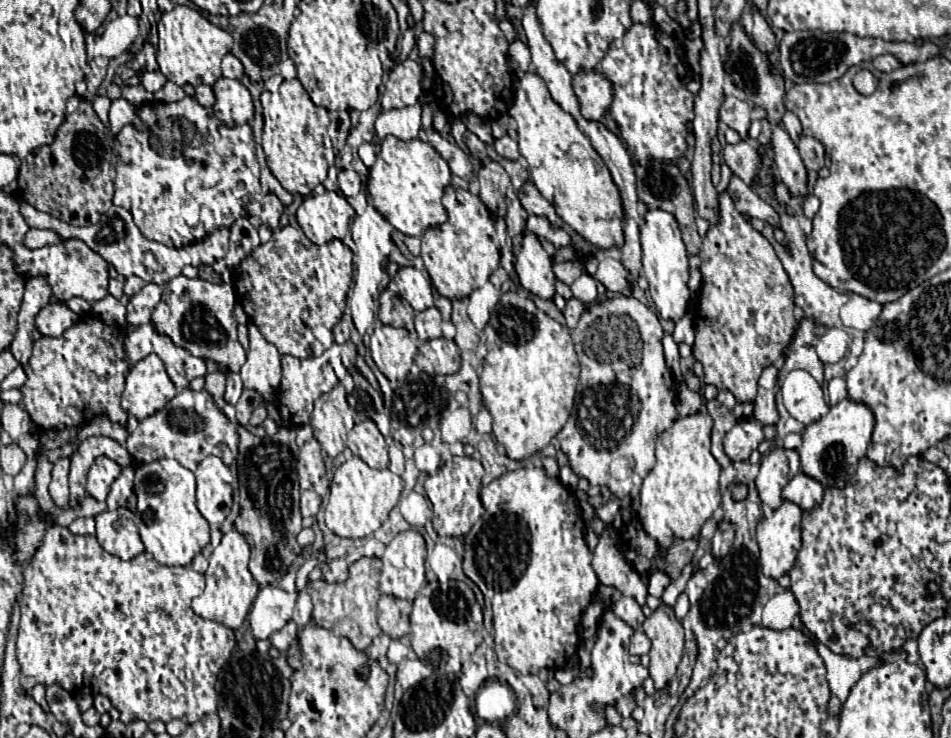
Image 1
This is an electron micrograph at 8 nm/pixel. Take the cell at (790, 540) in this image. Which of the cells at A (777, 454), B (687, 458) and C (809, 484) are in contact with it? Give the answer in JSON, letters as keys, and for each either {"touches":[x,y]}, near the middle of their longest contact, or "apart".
{"A":{"touches":[777,507]},"B":"apart","C":{"touches":[794,503]}}

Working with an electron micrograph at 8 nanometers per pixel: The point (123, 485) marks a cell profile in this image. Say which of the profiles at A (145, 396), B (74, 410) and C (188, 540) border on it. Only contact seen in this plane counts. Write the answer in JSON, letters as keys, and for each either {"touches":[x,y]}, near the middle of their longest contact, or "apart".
{"A":"apart","B":"apart","C":{"touches":[133,481]}}

